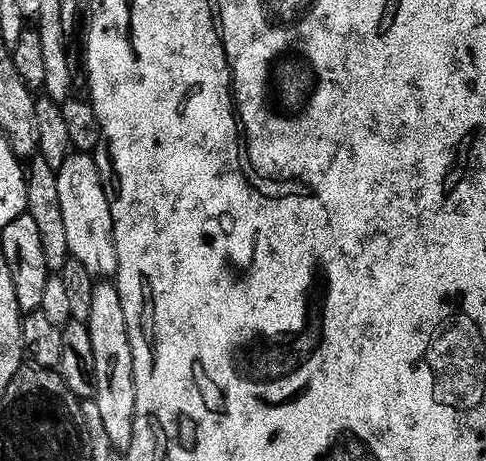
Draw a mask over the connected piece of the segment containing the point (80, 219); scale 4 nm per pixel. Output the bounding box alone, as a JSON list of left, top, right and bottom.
[57,154,119,276]

